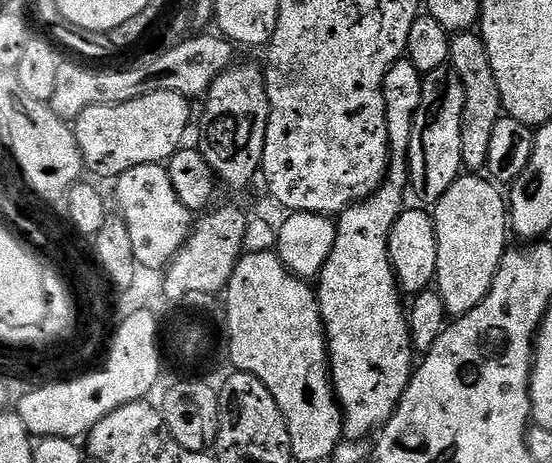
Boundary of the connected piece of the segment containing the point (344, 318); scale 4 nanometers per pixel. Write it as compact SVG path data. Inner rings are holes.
M401 59L386 71L384 80L384 102L386 103L386 131L388 132L388 174L384 181L365 201L351 205L345 213L339 214L336 221L334 251L322 267L315 286L316 298L320 304L320 314L324 320L324 334L328 336L328 368L332 375L332 389L336 392L341 410L346 414L344 437L353 441L363 441L384 426L392 413L400 405L400 400L414 372L414 350L412 336L408 330L406 305L400 302L402 290L392 270L392 260L388 254L388 236L394 223L404 212L404 192L410 189L408 180L408 152L410 135L414 131L414 119L418 103L422 103L424 78L407 59Z

